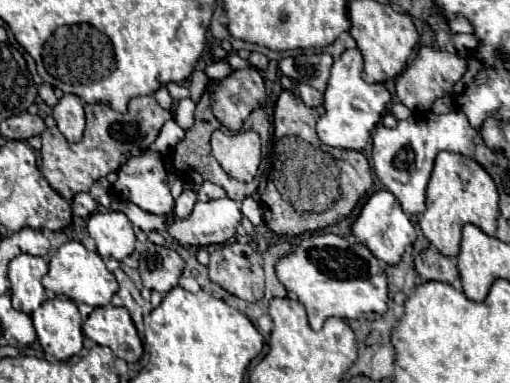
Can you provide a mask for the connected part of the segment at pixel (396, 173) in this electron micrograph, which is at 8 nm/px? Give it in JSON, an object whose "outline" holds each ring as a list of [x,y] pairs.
{"outline":[[[458,110],[448,114],[420,112],[412,114],[406,120],[400,120],[396,128],[386,128],[384,124],[376,124],[372,132],[372,166],[378,180],[386,186],[388,192],[396,196],[402,210],[406,214],[424,212],[426,184],[430,180],[430,172],[434,166],[434,158],[440,150],[472,156],[472,146],[478,142],[478,132],[470,128],[466,116]]]}

